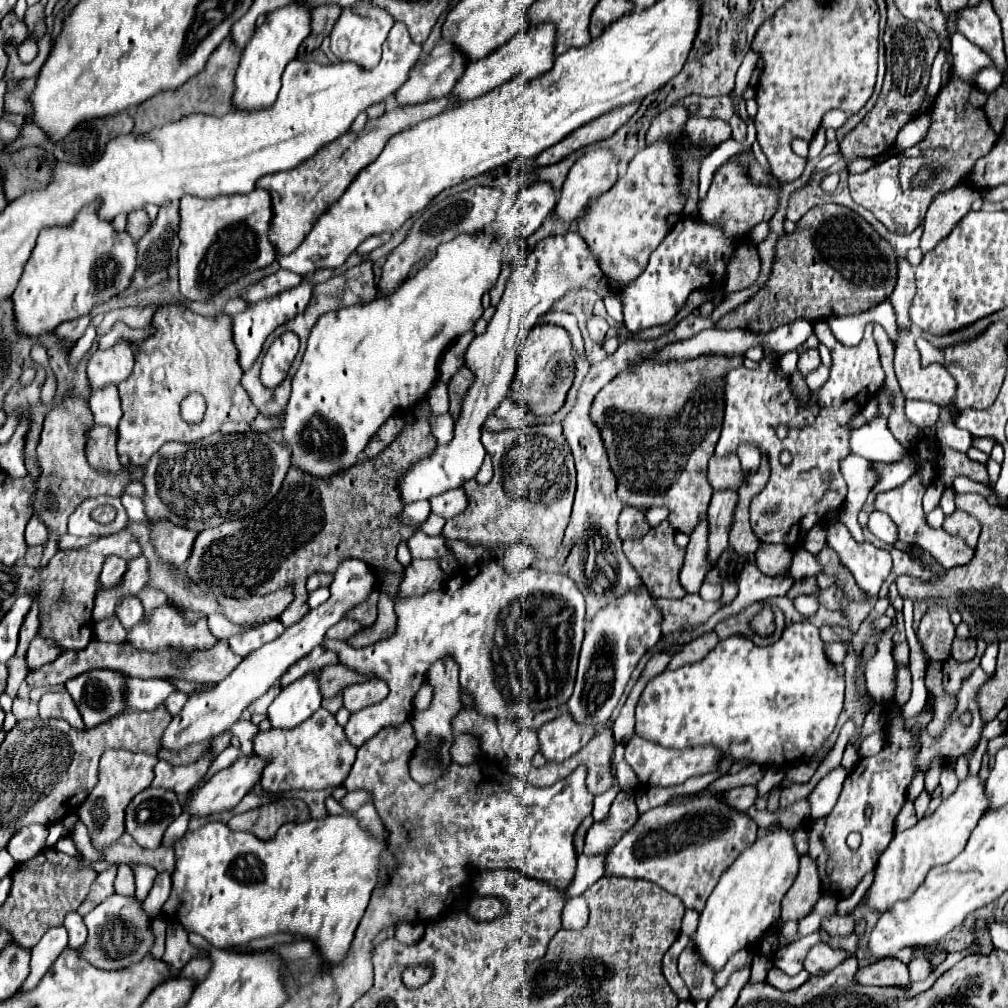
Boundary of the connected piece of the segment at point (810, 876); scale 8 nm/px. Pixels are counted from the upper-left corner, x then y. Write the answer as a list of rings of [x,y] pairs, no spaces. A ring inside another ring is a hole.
[[[801,855],[799,859],[799,875],[789,893],[783,897],[781,903],[781,919],[783,921],[799,921],[803,919],[817,899],[821,897],[821,881],[817,875],[817,865],[809,855]]]

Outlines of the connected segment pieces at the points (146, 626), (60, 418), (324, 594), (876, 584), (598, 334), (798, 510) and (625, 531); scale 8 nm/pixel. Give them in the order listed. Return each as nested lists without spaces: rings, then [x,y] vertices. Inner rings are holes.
[[[157,607],[151,615],[151,619],[147,623],[139,623],[131,629],[131,633],[127,633],[127,639],[137,647],[137,649],[147,649],[147,651],[159,651],[163,647],[175,647],[181,651],[191,651],[191,649],[209,649],[215,645],[217,637],[209,631],[207,627],[207,617],[197,619],[195,623],[189,623],[183,617],[183,611],[177,607]]]
[[[65,399],[53,411],[45,415],[43,431],[37,445],[37,461],[39,461],[39,477],[35,481],[35,491],[31,497],[33,515],[39,517],[49,529],[59,535],[67,533],[67,517],[75,511],[75,507],[89,497],[97,495],[121,495],[125,483],[129,481],[127,473],[119,475],[103,475],[89,467],[85,459],[85,433],[93,425],[93,415],[89,405],[81,399]]]
[[[319,587],[319,589],[315,589],[315,591],[311,591],[309,593],[309,599],[307,599],[307,605],[313,609],[317,603],[323,603],[323,601],[327,601],[330,597],[330,591],[327,587]]]
[[[841,521],[829,525],[827,543],[837,551],[845,567],[851,569],[851,573],[857,579],[857,585],[865,593],[877,597],[883,581],[891,571],[889,551],[877,549],[871,543],[857,543]],[[877,565],[879,565],[879,571],[877,571]]]
[[[591,315],[587,319],[587,329],[589,329],[589,335],[593,341],[603,341],[603,335],[609,329],[609,323],[599,315]]]
[[[825,321],[813,323],[813,333],[820,343],[827,345],[832,355],[833,367],[831,367],[831,377],[825,383],[825,387],[817,393],[811,393],[809,399],[809,409],[801,409],[795,401],[795,395],[789,387],[789,379],[781,373],[779,365],[777,365],[777,353],[765,351],[765,357],[761,361],[759,369],[733,369],[729,373],[723,375],[723,395],[725,395],[725,421],[723,421],[723,431],[721,431],[719,440],[715,447],[715,455],[717,457],[727,457],[731,453],[737,453],[737,447],[741,443],[755,443],[755,447],[759,447],[761,453],[767,455],[769,459],[769,467],[771,467],[771,475],[769,475],[769,485],[763,487],[763,491],[759,495],[755,495],[751,499],[751,527],[755,531],[755,535],[759,537],[759,541],[765,543],[785,543],[785,545],[793,545],[789,543],[789,531],[795,523],[799,523],[801,519],[813,519],[817,517],[817,521],[825,519],[827,509],[839,509],[845,501],[847,495],[847,485],[839,473],[839,461],[845,459],[849,455],[849,417],[859,413],[863,409],[863,405],[867,403],[869,397],[873,397],[873,393],[877,393],[883,385],[885,373],[881,369],[881,361],[879,361],[879,351],[877,351],[877,343],[873,339],[873,323],[869,323],[865,327],[865,335],[861,339],[859,345],[855,347],[847,347],[841,341],[835,339],[833,331],[829,329],[829,325]],[[779,423],[787,425],[787,437],[779,439],[775,433],[775,427]],[[781,451],[789,451],[793,461],[789,465],[781,465],[779,461],[779,453]],[[829,473],[829,481],[825,481],[823,477]]]
[[[623,507],[617,531],[621,539],[633,539],[633,537],[643,537],[649,531],[649,525],[643,519],[643,511],[635,507]]]

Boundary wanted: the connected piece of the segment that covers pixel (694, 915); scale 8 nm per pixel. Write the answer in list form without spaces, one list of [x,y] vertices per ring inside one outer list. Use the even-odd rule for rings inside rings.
[[[686,909],[681,923],[681,933],[692,937],[696,931],[698,920],[699,914],[696,911]]]

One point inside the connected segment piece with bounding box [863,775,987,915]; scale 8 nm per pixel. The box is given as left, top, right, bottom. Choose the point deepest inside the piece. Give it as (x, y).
(903, 866)

